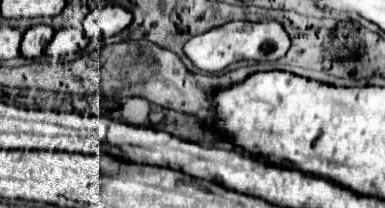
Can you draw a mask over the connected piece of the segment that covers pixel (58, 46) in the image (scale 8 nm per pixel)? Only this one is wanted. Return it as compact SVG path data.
M62 28L56 32L46 54L48 56L56 56L56 54L68 56L68 54L74 54L74 52L86 48L86 44L88 44L88 38L78 28Z

